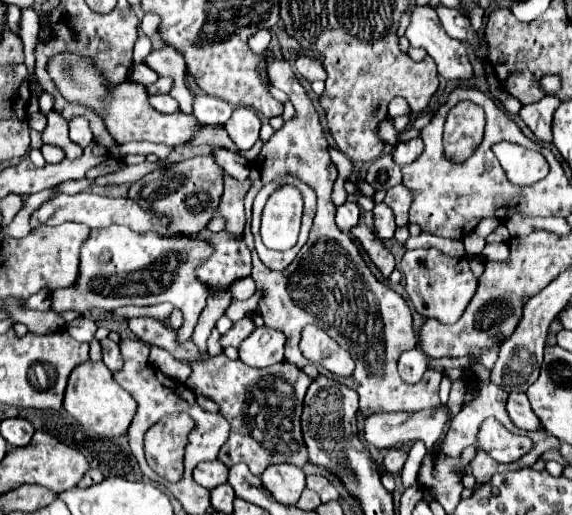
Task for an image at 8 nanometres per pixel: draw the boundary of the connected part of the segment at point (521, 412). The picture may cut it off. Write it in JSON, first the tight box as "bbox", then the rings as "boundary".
{"bbox":[507,393,543,431],"boundary":[[[511,393],[509,395],[507,413],[509,413],[511,421],[523,431],[539,431],[539,429],[543,429],[541,423],[539,423],[539,417],[531,411],[531,405],[529,405],[529,399],[525,397],[525,393]]]}

